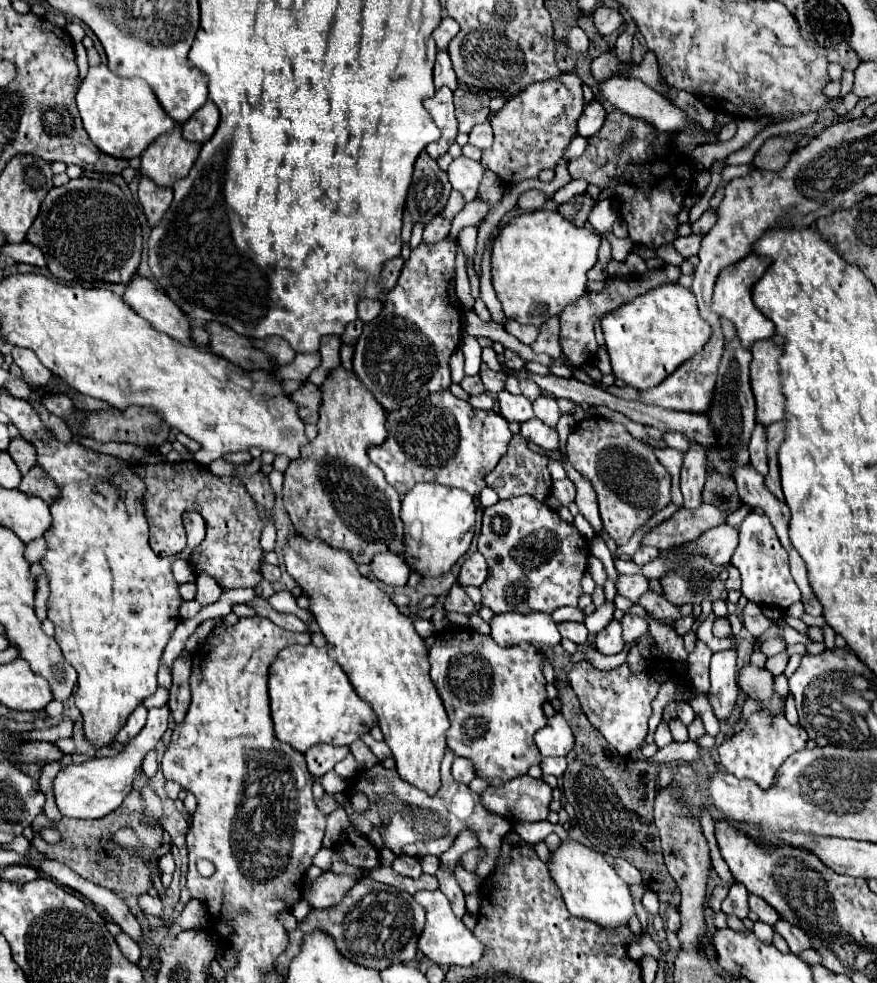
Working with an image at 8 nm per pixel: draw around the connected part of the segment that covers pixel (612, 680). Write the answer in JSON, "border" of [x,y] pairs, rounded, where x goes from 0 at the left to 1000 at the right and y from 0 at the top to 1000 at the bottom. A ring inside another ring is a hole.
{"border":[[[758,667],[747,669],[745,675],[731,684],[719,684],[715,675],[701,680],[701,682],[688,684],[688,682],[681,682],[672,673],[658,673],[647,684],[647,692],[649,692],[653,704],[658,706],[669,732],[692,751],[692,755],[708,769],[717,769],[719,765],[729,763],[735,757],[738,734],[745,724],[742,714],[758,694],[756,688],[772,686],[772,680],[774,680],[774,675]]]}

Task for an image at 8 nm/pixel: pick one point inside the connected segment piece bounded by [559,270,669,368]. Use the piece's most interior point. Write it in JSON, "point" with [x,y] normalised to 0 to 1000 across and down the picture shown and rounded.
{"point":[658,344]}

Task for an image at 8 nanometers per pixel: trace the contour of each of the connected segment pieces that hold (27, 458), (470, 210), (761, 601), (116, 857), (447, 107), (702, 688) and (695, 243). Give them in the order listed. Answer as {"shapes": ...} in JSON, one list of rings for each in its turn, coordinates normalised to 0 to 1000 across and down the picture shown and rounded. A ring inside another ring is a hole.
{"shapes":[[[[24,444],[15,446],[8,460],[17,468],[17,472],[22,474],[24,482],[31,482],[33,476],[40,474],[40,456],[29,446],[24,446]]],[[[539,203],[539,208],[530,210],[519,222],[517,222],[517,230],[512,236],[513,243],[519,244],[523,240],[523,234],[530,230],[542,230],[542,226],[546,228],[553,222],[553,210],[548,210],[548,205]]],[[[854,521],[843,535],[843,555],[834,566],[834,574],[845,582],[845,604],[865,616],[886,616],[897,621],[913,610],[913,600],[900,582],[897,560],[886,549],[886,543],[872,523]]],[[[152,804],[143,816],[129,826],[129,828],[122,828],[120,832],[115,834],[88,834],[88,832],[76,832],[72,830],[67,836],[60,836],[51,830],[51,826],[44,826],[42,832],[38,834],[38,844],[40,844],[40,852],[38,852],[38,861],[51,869],[54,873],[60,873],[60,875],[67,875],[72,877],[74,881],[79,881],[81,885],[86,885],[90,891],[113,899],[113,901],[120,901],[124,905],[131,905],[131,909],[138,909],[138,914],[143,914],[145,922],[149,924],[152,932],[158,936],[161,940],[161,946],[163,946],[163,952],[170,954],[172,952],[172,942],[170,942],[170,936],[168,932],[163,930],[163,926],[158,924],[156,916],[161,909],[165,909],[172,901],[174,901],[174,893],[172,893],[172,887],[174,883],[179,883],[179,877],[172,877],[170,873],[177,871],[177,867],[184,863],[184,857],[186,857],[186,842],[181,838],[177,840],[170,840],[165,834],[163,834],[163,812],[156,804]],[[49,842],[70,842],[70,848],[72,848],[72,857],[67,859],[54,859],[44,846]],[[138,842],[149,842],[156,852],[161,855],[163,861],[154,863],[154,869],[147,869],[143,861],[136,861],[131,855],[129,855],[129,848]]],[[[501,90],[498,96],[485,102],[485,110],[494,118],[496,126],[503,130],[503,140],[487,149],[487,157],[491,161],[501,161],[510,155],[510,151],[519,144],[521,138],[521,120],[517,114],[517,94],[512,90]]],[[[795,651],[792,661],[783,669],[783,673],[786,673],[783,688],[786,688],[786,694],[792,700],[792,704],[802,706],[808,702],[808,671],[811,671],[811,667],[813,667],[811,659],[804,653]]],[[[786,238],[786,240],[781,240],[781,242],[772,242],[772,244],[767,246],[767,250],[770,250],[770,254],[772,254],[779,262],[788,262],[788,260],[792,260],[792,258],[797,256],[797,246],[799,246],[799,240]]]]}

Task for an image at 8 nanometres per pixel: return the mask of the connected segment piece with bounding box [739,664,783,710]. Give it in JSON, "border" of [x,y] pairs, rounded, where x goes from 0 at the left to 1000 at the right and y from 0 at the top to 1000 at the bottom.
{"border":[[[849,678],[843,684],[843,698],[854,710],[870,714],[870,722],[893,722],[893,714],[881,706],[881,688],[875,682]]]}

